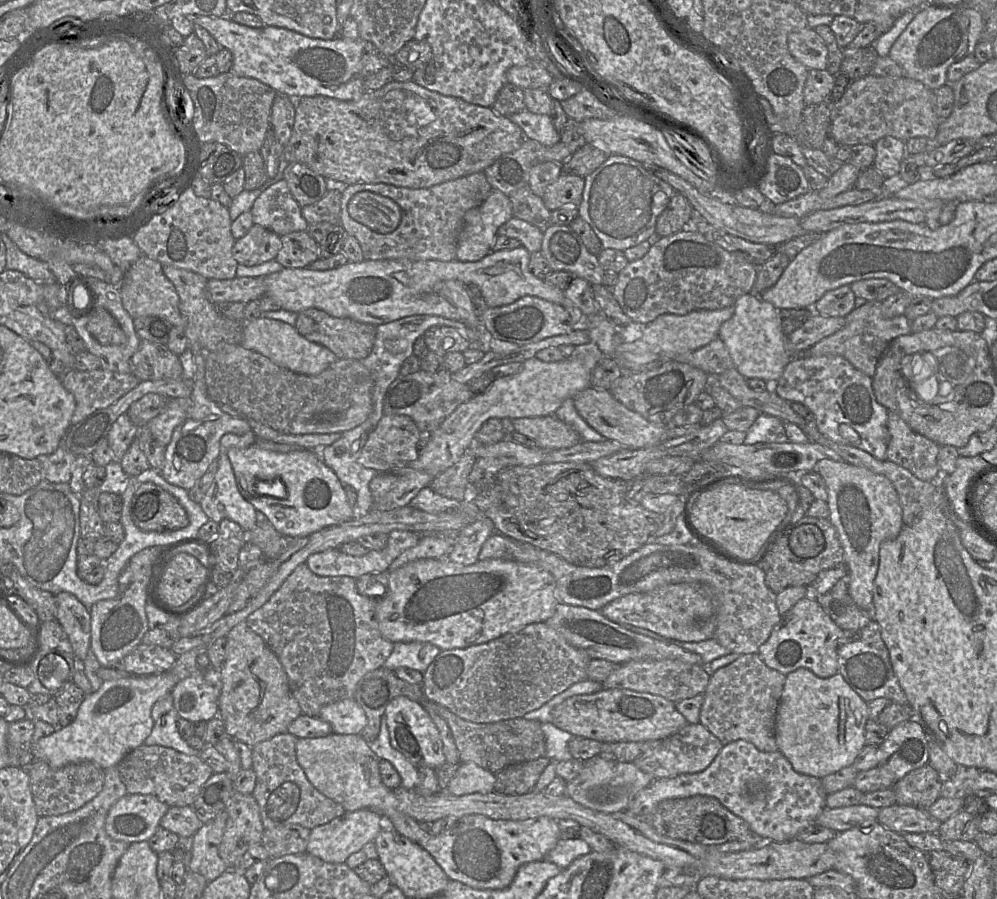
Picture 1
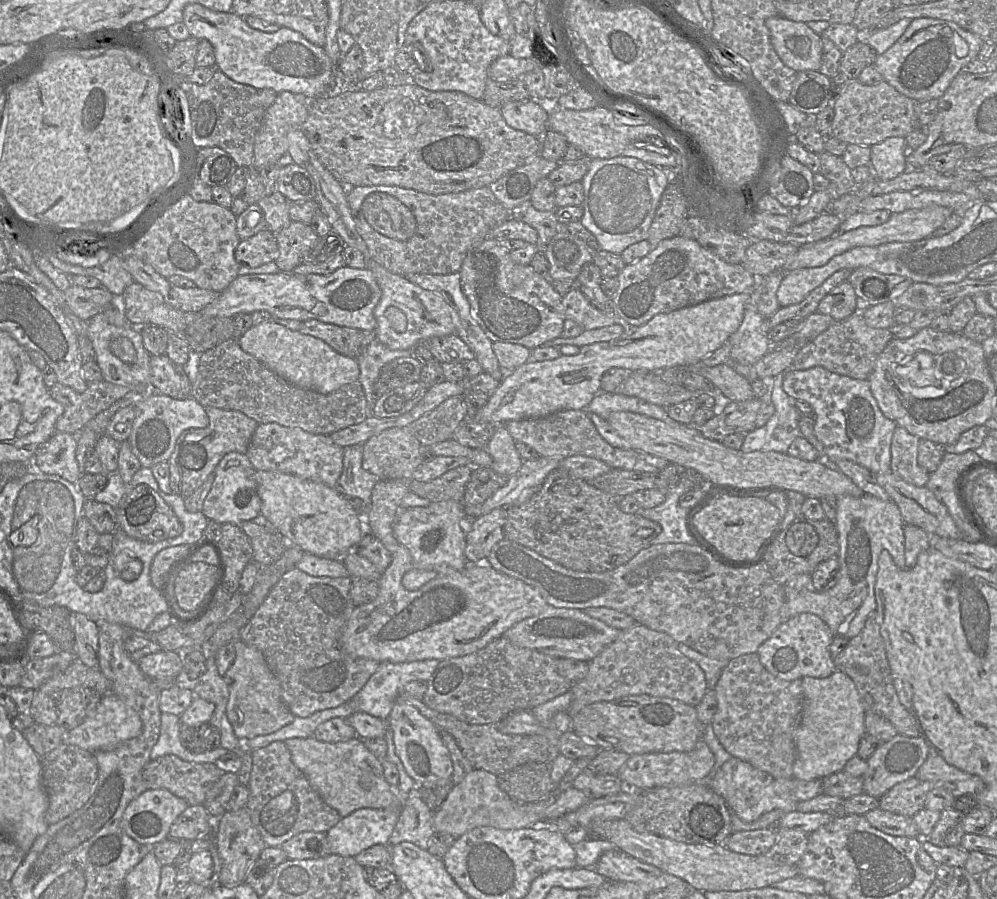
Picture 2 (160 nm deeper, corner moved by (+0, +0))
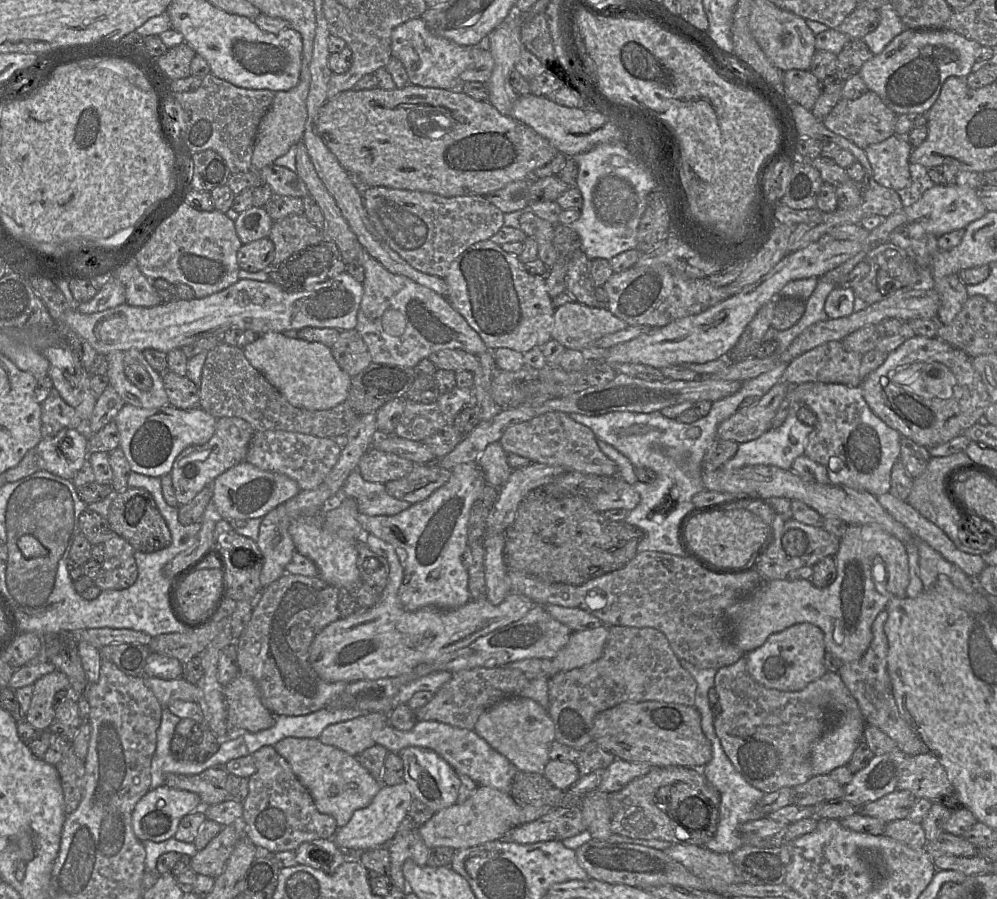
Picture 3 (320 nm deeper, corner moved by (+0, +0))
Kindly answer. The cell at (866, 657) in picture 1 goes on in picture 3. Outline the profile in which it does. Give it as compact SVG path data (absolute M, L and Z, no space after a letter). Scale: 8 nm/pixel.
M885 610L877 615L872 624L873 638L865 654L856 661L842 664L838 673L853 697L857 700L866 724L876 726L886 733L896 742L897 748L907 756L915 756L924 753L924 745L913 729L901 717L892 692L892 684L887 671L888 639L884 631L884 625L887 619L888 613Z

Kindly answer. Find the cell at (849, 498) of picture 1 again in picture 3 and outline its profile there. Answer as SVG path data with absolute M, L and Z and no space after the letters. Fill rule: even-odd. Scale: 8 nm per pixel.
M878 524L848 525L845 535L841 538L835 560L837 577L825 588L816 587L808 579L773 579L765 582L760 578L751 589L740 596L730 610L733 642L745 653L749 653L761 647L773 633L783 631L798 623L809 622L824 632L826 652L837 656L843 664L860 659L871 644L872 624L877 615L885 610L891 597L907 596L910 574L906 546ZM876 556L882 558L886 567L886 591L881 594L876 590L872 578L872 567Z

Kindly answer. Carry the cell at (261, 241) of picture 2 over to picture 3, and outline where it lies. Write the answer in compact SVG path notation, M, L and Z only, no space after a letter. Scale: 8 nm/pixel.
M268 237L242 244L237 252L240 269L250 273L266 270L273 258L274 244Z

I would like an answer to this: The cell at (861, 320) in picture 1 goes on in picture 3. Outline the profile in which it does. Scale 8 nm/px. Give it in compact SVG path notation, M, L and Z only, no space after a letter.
M830 341L793 359L783 374L783 381L792 386L807 382L861 386L862 356L846 350L842 341Z

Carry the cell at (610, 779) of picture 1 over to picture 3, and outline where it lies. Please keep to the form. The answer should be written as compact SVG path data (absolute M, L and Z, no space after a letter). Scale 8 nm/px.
M477 786L464 803L455 803L435 812L426 823L418 827L418 832L428 848L445 846L458 851L503 838L512 828L521 825L521 813L522 805L516 803L510 794L501 792L489 786Z

